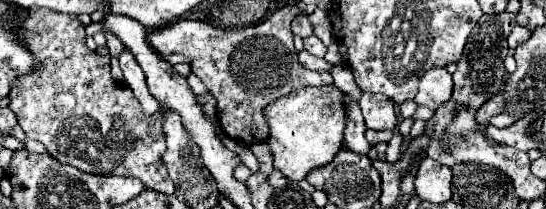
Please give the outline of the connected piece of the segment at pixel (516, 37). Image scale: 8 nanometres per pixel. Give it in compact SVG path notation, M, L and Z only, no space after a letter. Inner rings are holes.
M516 25L516 27L512 29L510 37L508 37L508 45L510 45L510 49L516 49L520 43L528 41L528 37L530 37L530 31L524 29L524 27L520 27L520 25Z

